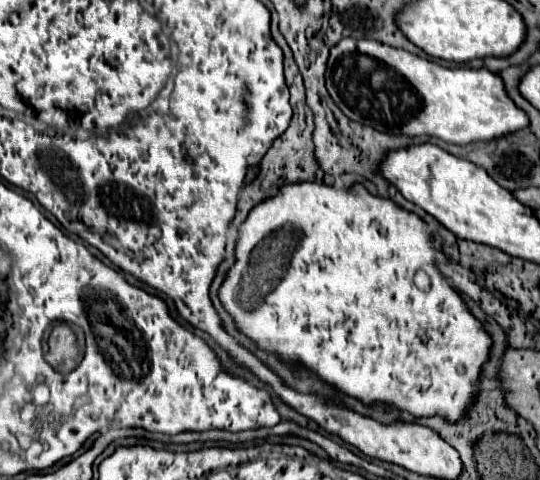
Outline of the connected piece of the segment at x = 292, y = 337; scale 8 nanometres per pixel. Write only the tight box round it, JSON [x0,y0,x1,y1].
[218,182,492,424]

